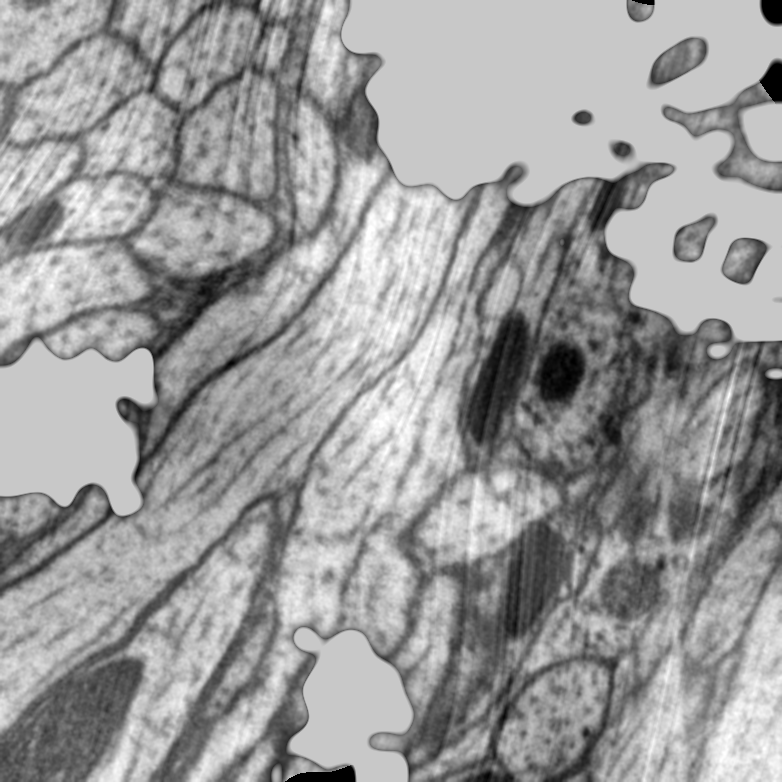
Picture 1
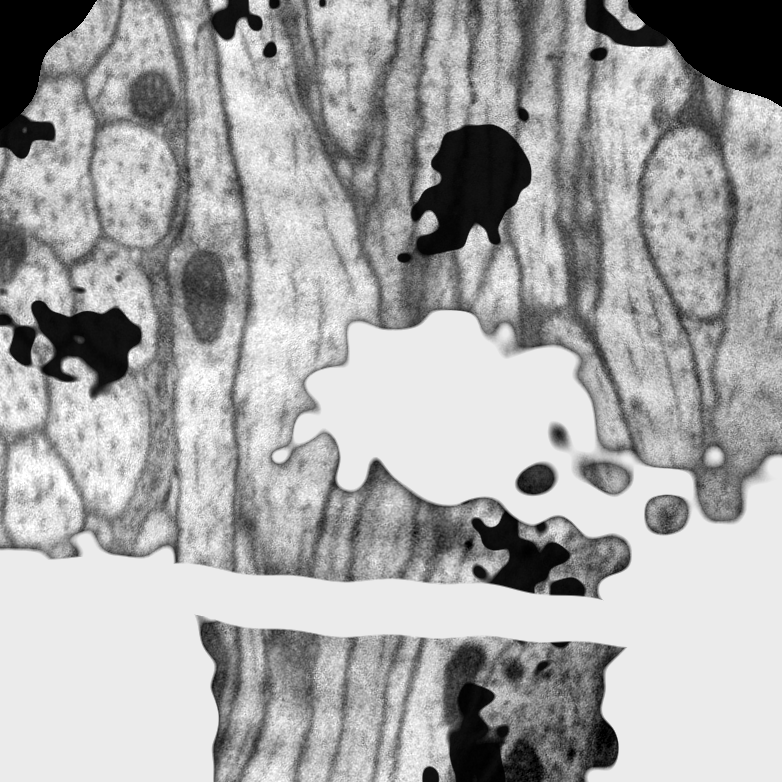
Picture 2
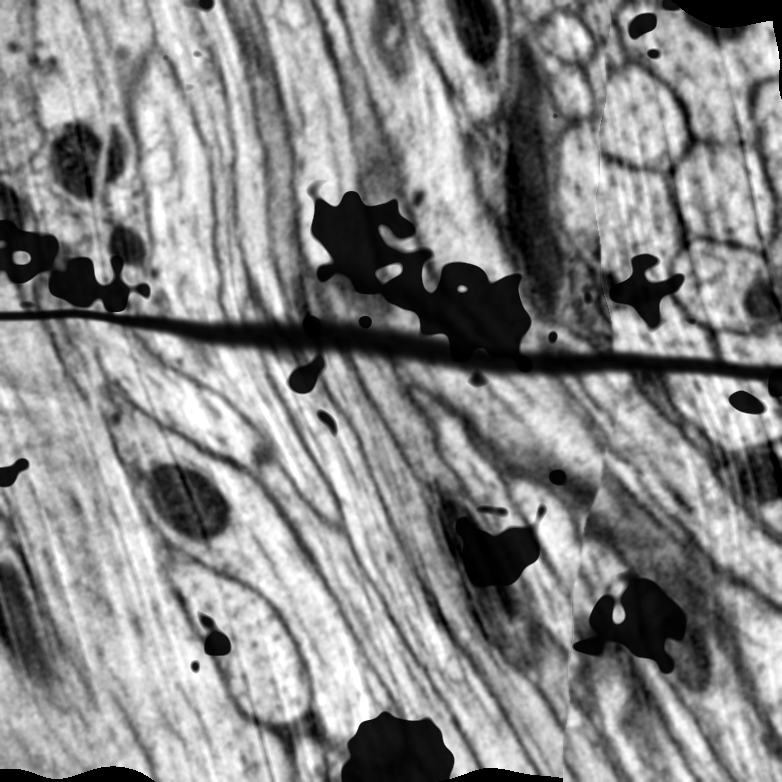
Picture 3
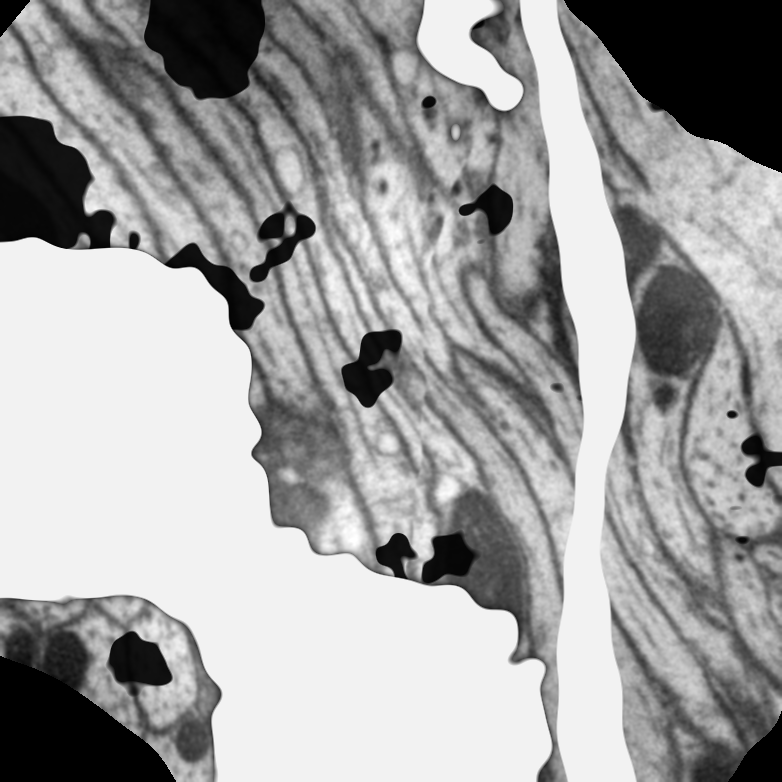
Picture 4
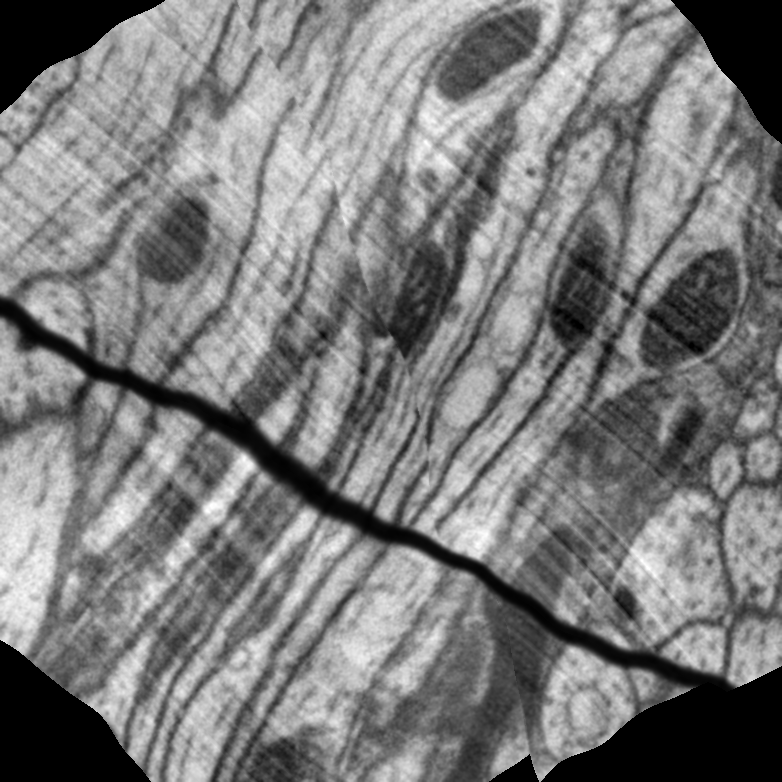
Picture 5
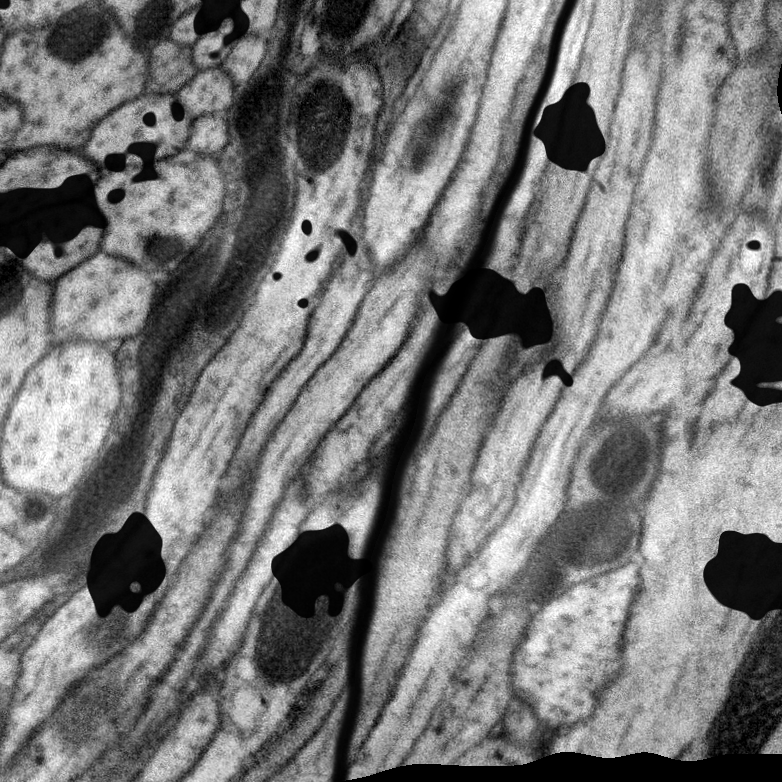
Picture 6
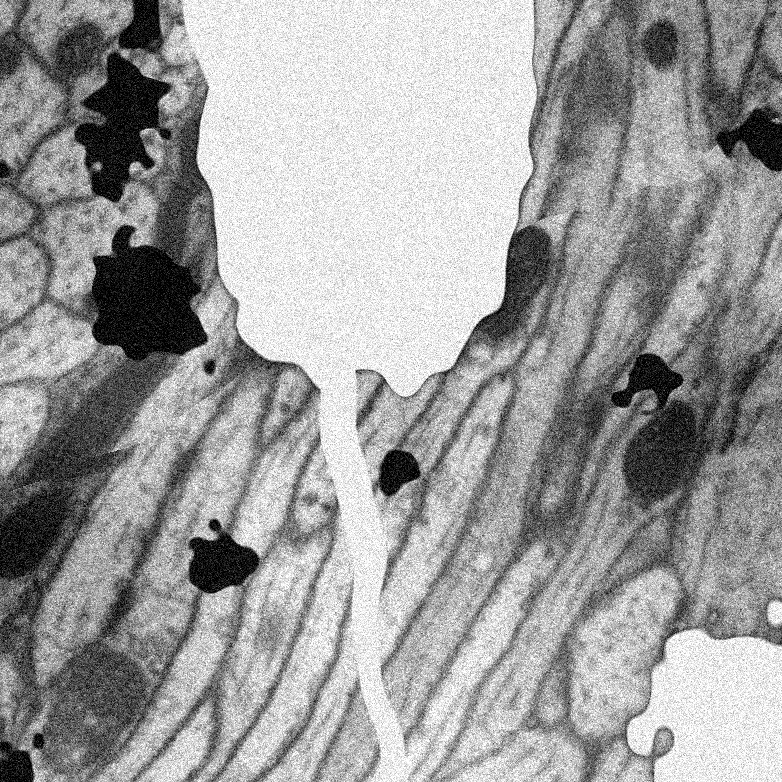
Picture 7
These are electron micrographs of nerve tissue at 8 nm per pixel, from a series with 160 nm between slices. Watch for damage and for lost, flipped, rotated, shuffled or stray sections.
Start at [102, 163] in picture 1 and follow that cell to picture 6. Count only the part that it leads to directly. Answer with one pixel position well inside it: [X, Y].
[39, 177]

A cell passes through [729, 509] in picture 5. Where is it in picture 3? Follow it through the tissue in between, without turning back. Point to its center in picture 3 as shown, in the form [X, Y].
[626, 111]

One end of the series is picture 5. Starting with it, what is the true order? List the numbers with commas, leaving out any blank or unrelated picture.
5, 7, 6, 4, 3, 2, 1

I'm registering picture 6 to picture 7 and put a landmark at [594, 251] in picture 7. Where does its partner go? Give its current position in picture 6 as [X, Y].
[545, 249]

